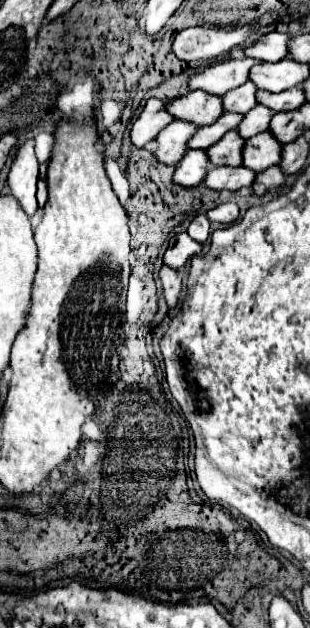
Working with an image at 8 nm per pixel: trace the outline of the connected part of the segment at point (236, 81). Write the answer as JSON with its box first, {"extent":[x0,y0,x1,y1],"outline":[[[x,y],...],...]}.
{"extent":[190,57,262,95],"outline":[[[242,57],[242,59],[230,59],[226,63],[216,63],[204,71],[196,73],[190,79],[190,89],[202,89],[206,93],[224,95],[226,91],[232,91],[232,89],[240,87],[242,83],[246,83],[248,73],[250,73],[252,65],[256,65],[256,63],[262,63],[262,61]]]}

